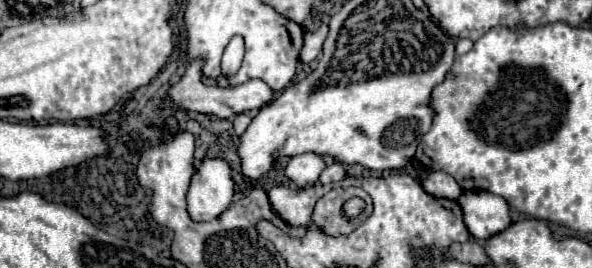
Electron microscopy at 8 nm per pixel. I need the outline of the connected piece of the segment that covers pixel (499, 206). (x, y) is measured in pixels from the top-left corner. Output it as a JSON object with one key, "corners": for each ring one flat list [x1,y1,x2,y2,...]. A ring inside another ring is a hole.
{"corners":[[465,191,457,203,463,209,465,225,475,239,489,239,511,225,509,205,503,197,485,191]]}

